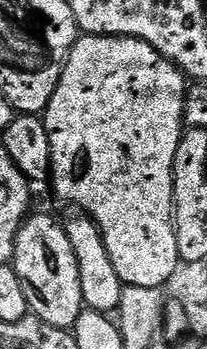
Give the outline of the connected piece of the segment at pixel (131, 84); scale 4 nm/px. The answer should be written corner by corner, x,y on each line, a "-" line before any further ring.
88,35
78,36
76,43
71,47
71,55
65,60
65,66
63,67
63,75
59,79
59,83
55,87
55,95
51,95
51,103
43,114
43,120
47,127
47,135
51,139
51,163
49,164
49,175
51,178
51,186
57,192
57,197
61,201
78,201
80,208
84,212
88,213
94,221
97,222
97,226
100,227
101,233
105,237
107,243
107,255
111,255
111,263
115,266
115,271
119,274
119,279
123,284
130,285
131,287
147,287
160,289
165,287
168,281
171,279
171,275
175,274
175,267
181,256
177,250
177,227
173,223
173,164
175,163
176,149
180,145
181,136
183,134
183,122
185,116
183,115
183,107
185,106
185,90
187,88
187,78
176,65
173,65
166,59
162,53
155,51
155,47
151,47
151,43
147,43
143,39
138,37
91,37

